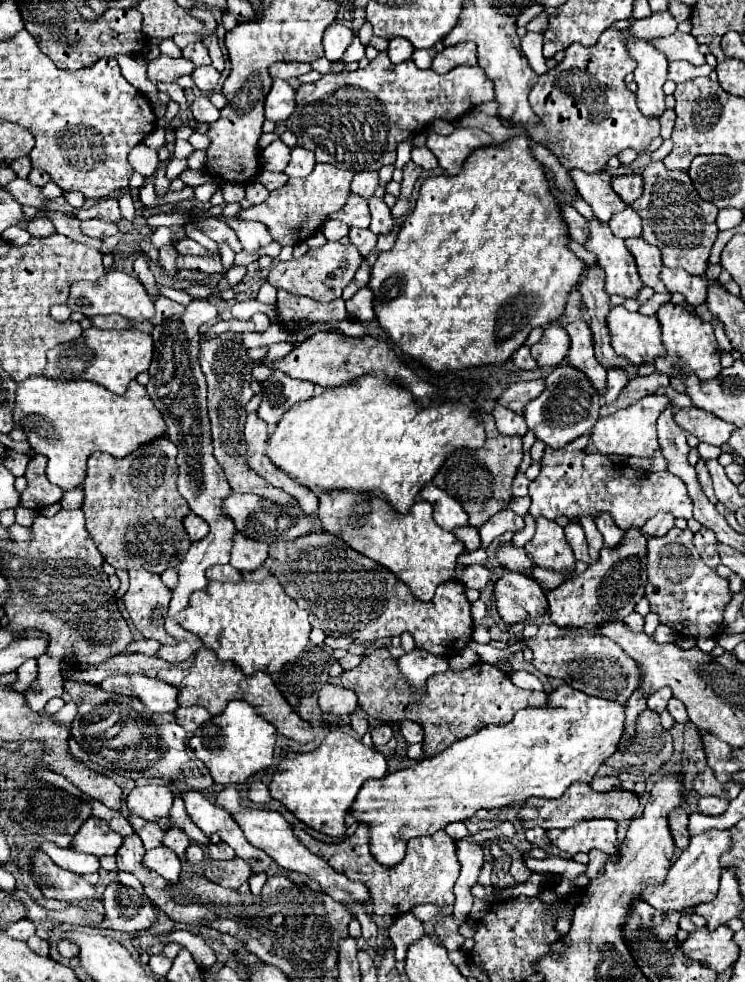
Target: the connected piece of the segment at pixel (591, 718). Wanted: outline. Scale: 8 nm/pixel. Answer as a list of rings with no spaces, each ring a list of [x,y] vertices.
[[[570,685],[558,687],[550,693],[550,703],[544,707],[520,709],[506,725],[486,725],[478,733],[452,743],[440,755],[422,759],[414,767],[388,773],[382,779],[372,779],[360,789],[352,813],[360,823],[370,825],[370,851],[382,865],[396,865],[404,857],[406,843],[412,837],[432,835],[452,821],[466,821],[478,809],[498,809],[512,803],[524,803],[528,797],[560,797],[570,783],[590,783],[598,767],[608,759],[624,733],[626,705],[610,699],[594,699]]]

